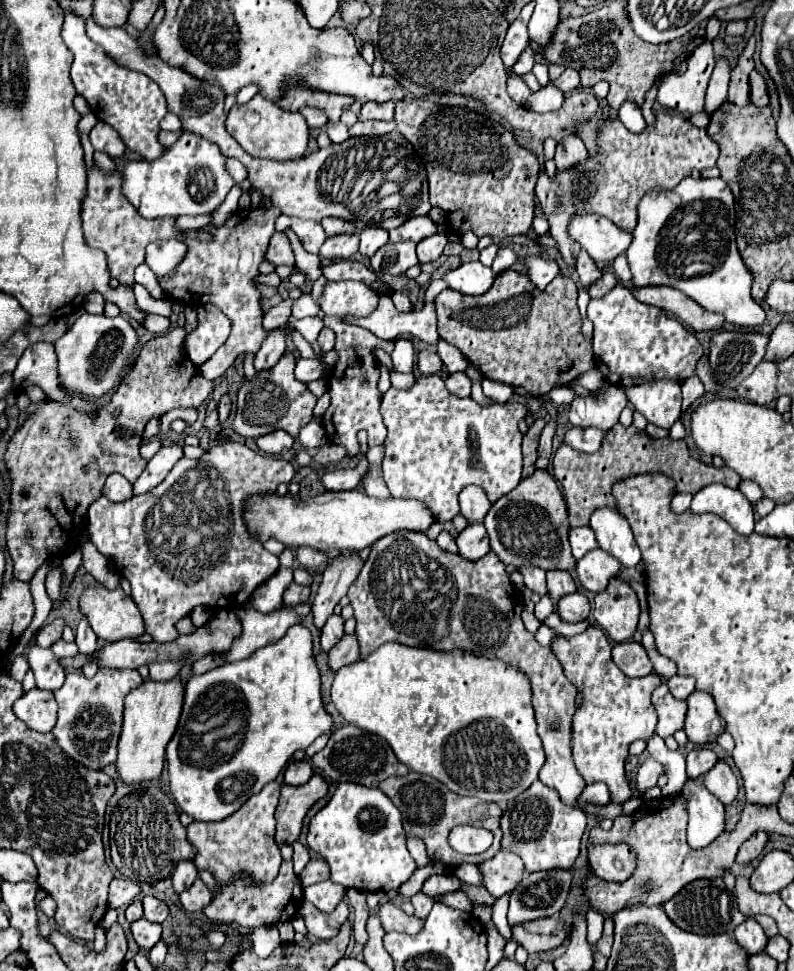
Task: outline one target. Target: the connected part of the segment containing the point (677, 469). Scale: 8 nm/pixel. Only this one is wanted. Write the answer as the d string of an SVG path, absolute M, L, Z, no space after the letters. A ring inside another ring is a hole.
M622 424L612 426L612 430L604 434L604 442L596 454L580 454L572 450L572 446L562 442L552 460L552 476L562 486L568 504L570 526L586 526L592 510L596 508L602 506L616 508L616 500L612 496L612 484L630 474L646 474L646 472L662 472L676 482L678 492L690 492L690 494L696 494L700 488L714 482L720 482L730 488L738 488L740 484L740 476L736 472L694 460L688 454L688 446L684 440L672 440L672 438L652 440L648 434L636 430L634 426L624 428Z

